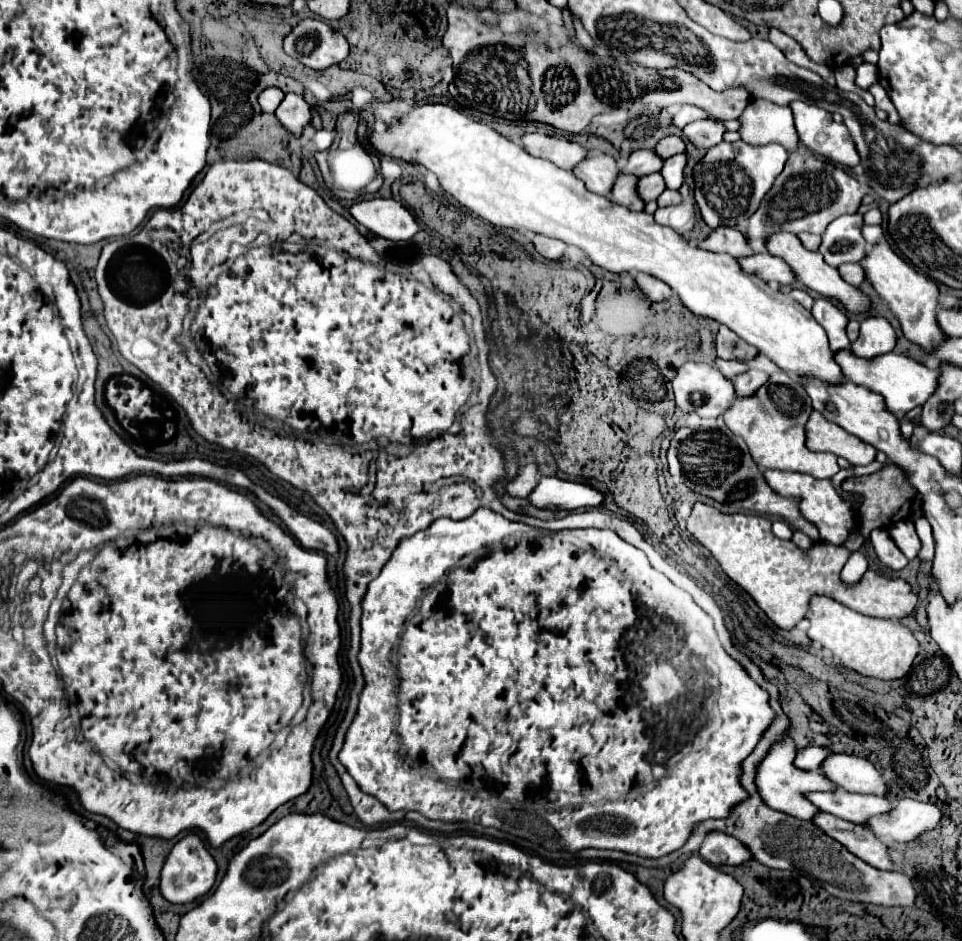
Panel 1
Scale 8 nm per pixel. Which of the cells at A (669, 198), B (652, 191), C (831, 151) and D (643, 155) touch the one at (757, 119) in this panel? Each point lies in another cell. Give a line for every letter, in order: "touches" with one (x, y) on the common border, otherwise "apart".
A: apart
B: apart
C: touches (793, 122)
D: apart

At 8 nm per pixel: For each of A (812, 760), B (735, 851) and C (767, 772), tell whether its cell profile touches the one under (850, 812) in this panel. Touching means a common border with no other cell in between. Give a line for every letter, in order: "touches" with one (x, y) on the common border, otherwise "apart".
A: apart
B: apart
C: touches (814, 791)

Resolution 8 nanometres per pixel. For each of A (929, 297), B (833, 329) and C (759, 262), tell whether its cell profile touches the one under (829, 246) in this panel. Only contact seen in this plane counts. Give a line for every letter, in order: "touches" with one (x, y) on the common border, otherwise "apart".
A: touches (864, 255)
B: apart
C: apart

